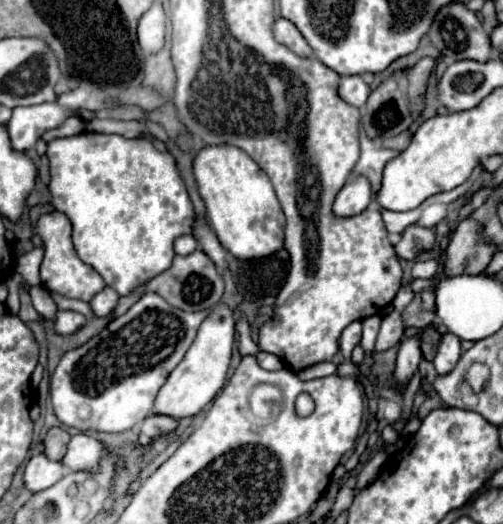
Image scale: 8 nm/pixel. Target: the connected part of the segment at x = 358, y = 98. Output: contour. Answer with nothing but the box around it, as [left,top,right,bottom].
[339,75,371,107]

